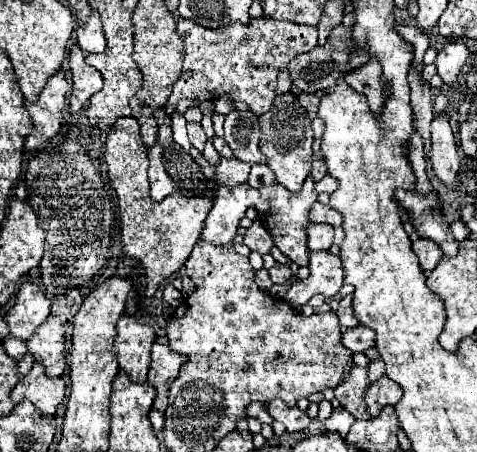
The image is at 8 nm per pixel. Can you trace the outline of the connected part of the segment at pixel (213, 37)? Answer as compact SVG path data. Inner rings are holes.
M260 17L252 19L250 25L228 25L226 29L206 29L194 21L180 23L180 35L186 45L184 69L174 83L166 109L184 115L186 109L198 107L202 101L216 101L222 95L230 95L234 101L246 103L254 115L262 115L270 111L280 93L290 91L288 63L316 47L318 29Z

